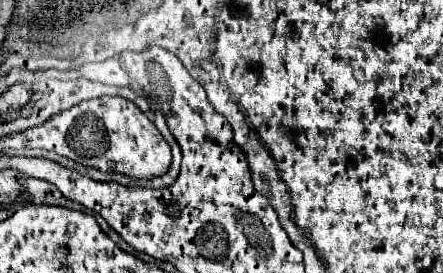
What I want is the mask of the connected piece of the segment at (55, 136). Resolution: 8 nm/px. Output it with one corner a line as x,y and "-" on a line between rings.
100,97
82,101
64,113
54,115
40,127
20,133
24,137
22,147
38,147
54,151
80,165
94,167
98,171
116,171
132,179
160,177
170,169
170,145
158,133
154,123
132,103
122,97

